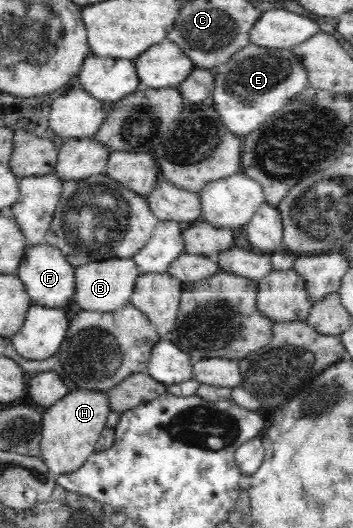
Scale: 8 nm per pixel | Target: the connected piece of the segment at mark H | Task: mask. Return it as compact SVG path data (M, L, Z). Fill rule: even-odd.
M71 387L62 400L58 400L43 414L41 458L52 477L69 475L82 467L82 463L97 450L97 443L106 430L111 412L106 391L78 390Z

